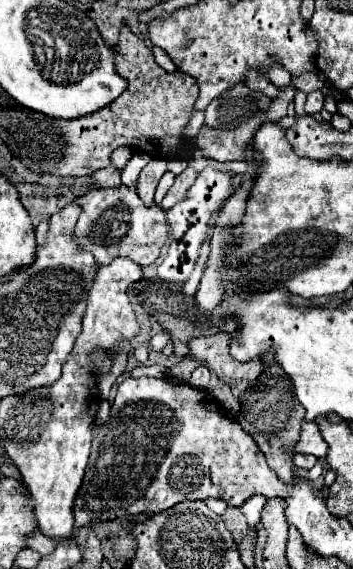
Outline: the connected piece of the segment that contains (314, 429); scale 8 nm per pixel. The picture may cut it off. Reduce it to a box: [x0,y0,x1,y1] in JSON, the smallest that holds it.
[295,422,327,460]

